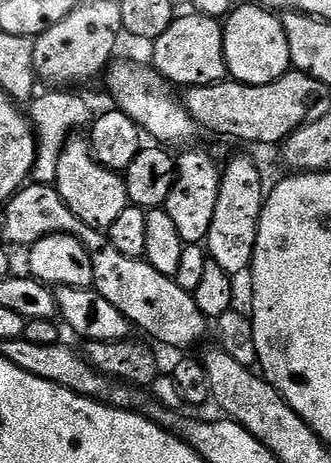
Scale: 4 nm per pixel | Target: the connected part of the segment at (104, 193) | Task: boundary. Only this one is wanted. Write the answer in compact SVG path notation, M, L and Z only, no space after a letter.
M69 137L58 156L54 185L79 225L97 232L107 232L110 224L114 224L114 220L118 220L118 216L122 216L122 212L130 205L128 189L124 187L124 179L119 173L102 168L94 160L87 137L76 137Z

